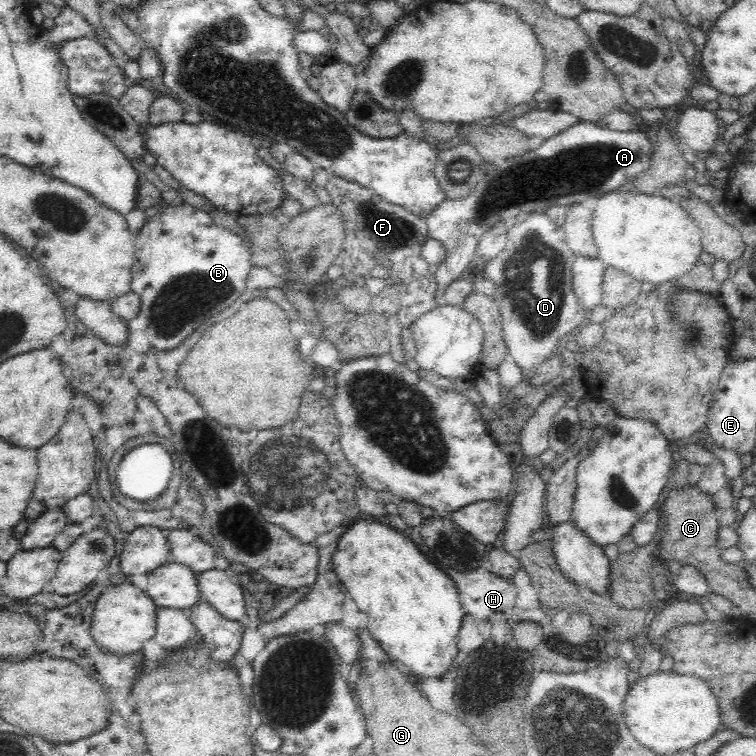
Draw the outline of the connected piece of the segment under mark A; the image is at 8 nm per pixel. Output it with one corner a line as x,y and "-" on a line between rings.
578,122
565,132
546,139
538,149
510,157
497,169
484,173
476,188
466,198
440,201
424,219
427,236
439,240
445,246
445,259
439,264
439,269
434,274
437,284
440,285
440,290
436,290
436,300
445,286
448,286
455,278
471,274
470,264
477,262
476,248
480,238
495,222
511,222
517,214
544,212
552,205
568,207
574,203
590,204
611,190
624,189
650,168
653,147
654,144
642,132
611,130
598,122

